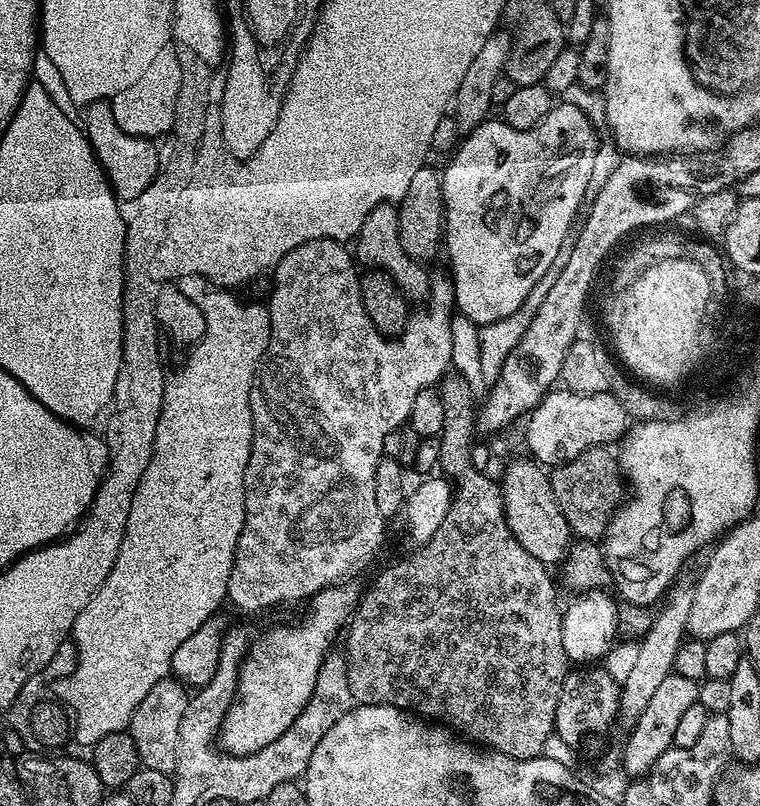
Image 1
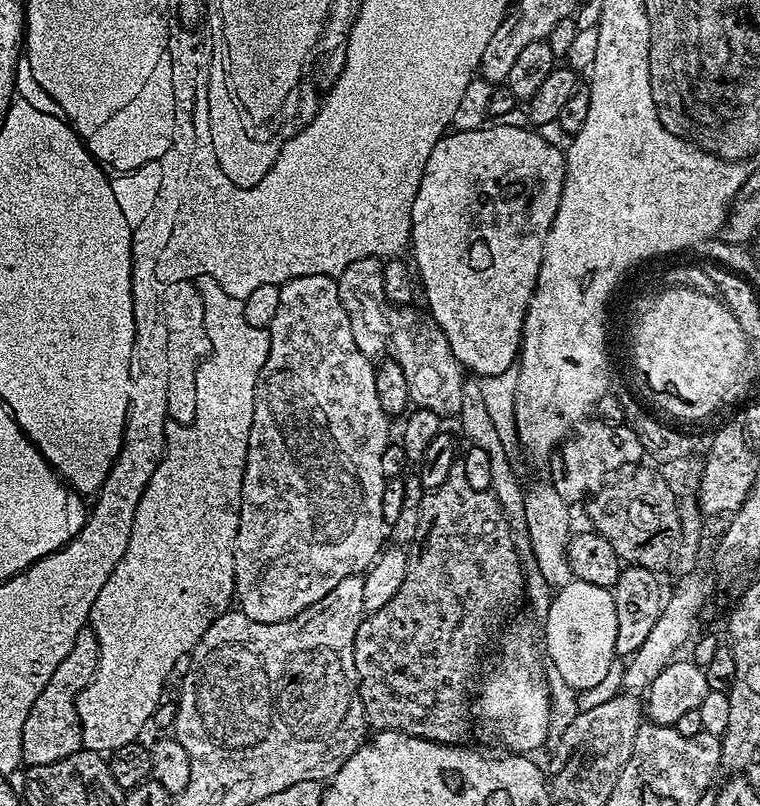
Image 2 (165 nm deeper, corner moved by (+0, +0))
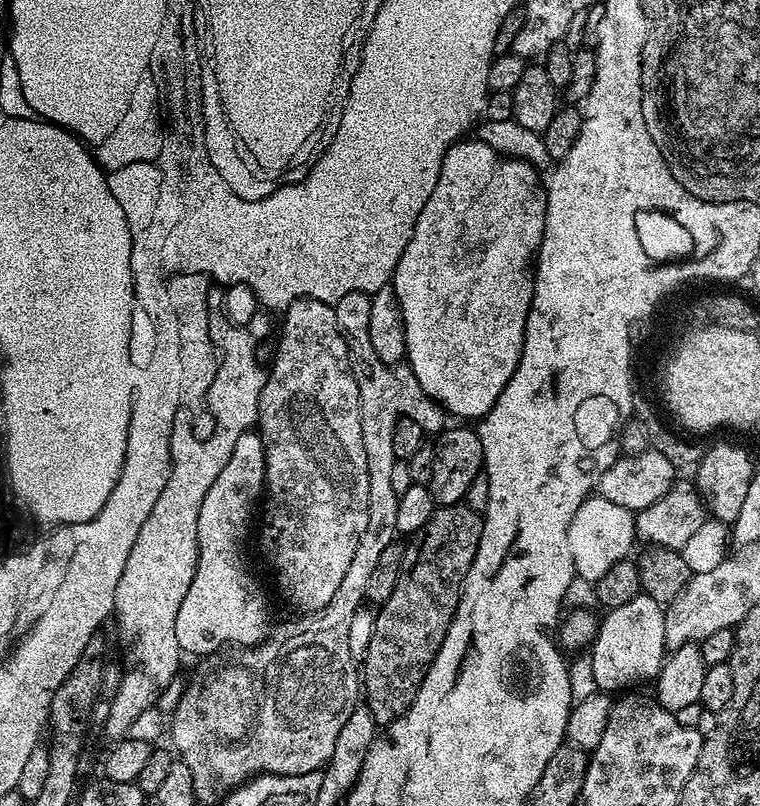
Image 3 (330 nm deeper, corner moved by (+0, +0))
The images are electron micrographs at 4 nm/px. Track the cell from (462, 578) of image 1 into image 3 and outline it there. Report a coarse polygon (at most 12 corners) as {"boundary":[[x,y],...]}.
{"boundary":[[464,502],[407,541],[362,661],[377,725],[416,697],[483,529]]}

